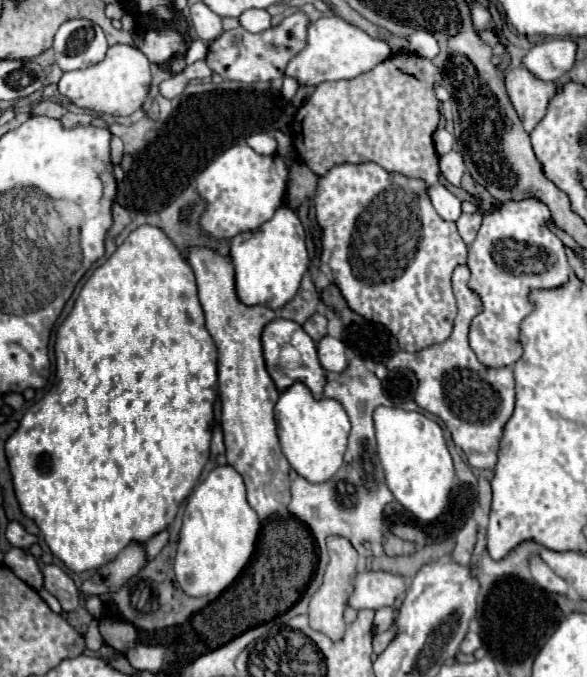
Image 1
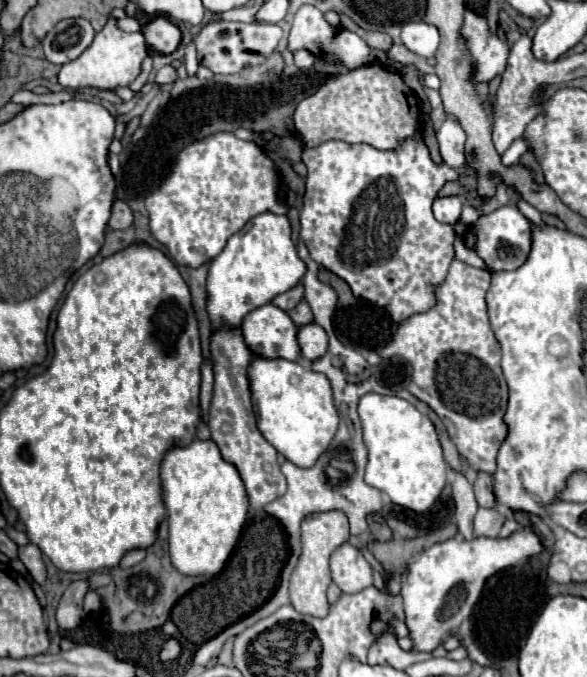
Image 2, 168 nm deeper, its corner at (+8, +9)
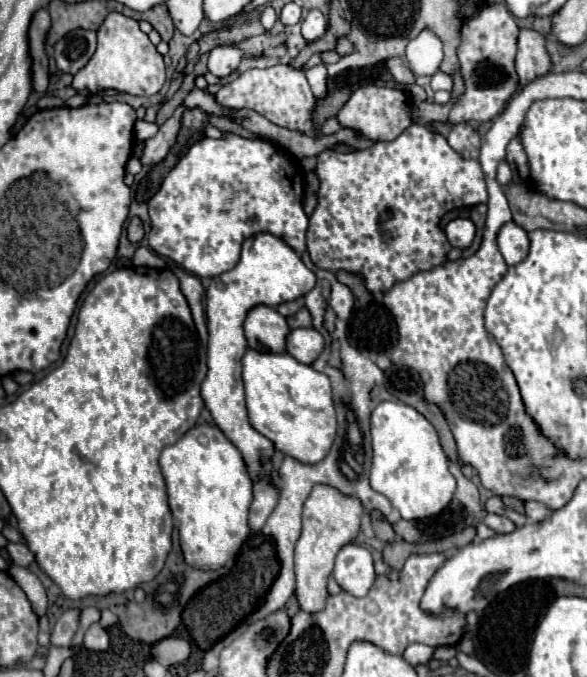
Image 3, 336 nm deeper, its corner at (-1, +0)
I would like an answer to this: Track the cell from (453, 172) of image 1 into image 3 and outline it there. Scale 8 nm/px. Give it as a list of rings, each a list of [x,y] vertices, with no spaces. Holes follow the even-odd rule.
[[[469,123],[453,125],[451,133],[447,135],[447,141],[463,157],[467,157],[467,159],[477,159],[479,157],[481,137],[479,137],[479,133],[475,131],[473,125],[469,125]]]

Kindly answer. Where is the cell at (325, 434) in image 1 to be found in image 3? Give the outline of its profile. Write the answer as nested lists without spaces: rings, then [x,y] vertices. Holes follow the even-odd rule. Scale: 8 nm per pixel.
[[[247,347],[243,359],[243,385],[249,423],[275,443],[275,449],[303,463],[321,461],[337,431],[331,383],[325,373],[295,361],[289,353],[269,353]]]

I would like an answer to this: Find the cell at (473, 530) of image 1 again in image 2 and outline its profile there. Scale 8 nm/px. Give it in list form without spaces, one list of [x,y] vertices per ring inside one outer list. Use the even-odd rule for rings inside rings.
[[[456,474],[454,482],[452,482],[452,492],[454,492],[454,502],[456,502],[454,518],[458,524],[458,534],[464,540],[472,540],[474,538],[472,536],[472,520],[478,510],[472,484],[462,474]]]

